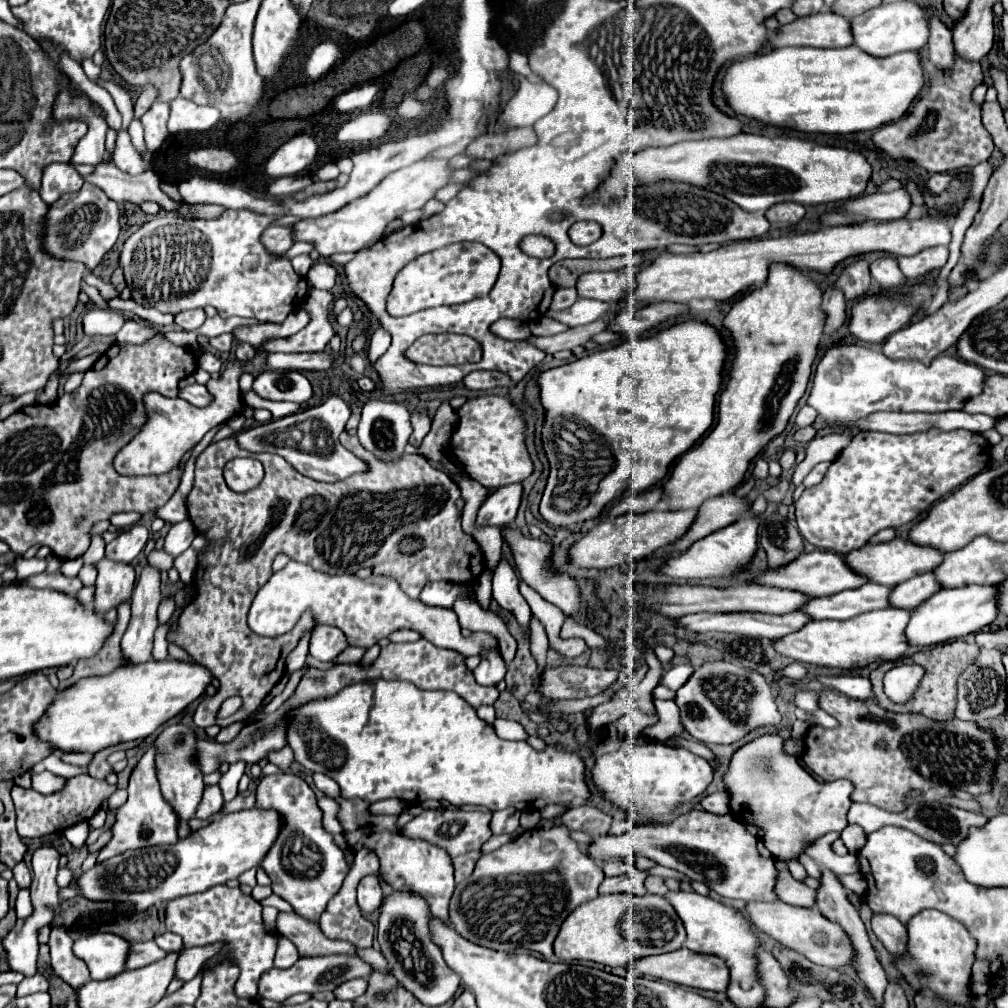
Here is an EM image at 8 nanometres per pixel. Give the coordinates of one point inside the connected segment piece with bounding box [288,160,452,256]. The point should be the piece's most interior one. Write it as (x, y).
(361, 221)

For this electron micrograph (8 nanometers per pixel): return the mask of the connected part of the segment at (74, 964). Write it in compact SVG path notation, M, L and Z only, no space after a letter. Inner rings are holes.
M52 928L50 932L50 964L56 976L60 976L72 988L80 988L90 980L88 966L72 954L72 938L64 928Z

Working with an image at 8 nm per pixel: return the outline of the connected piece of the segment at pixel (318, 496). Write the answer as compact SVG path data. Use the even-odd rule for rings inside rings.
M344 431L339 436L339 442L354 456L360 456L364 462L368 462L368 472L352 474L346 480L324 484L316 482L312 478L302 476L296 472L284 458L276 454L254 454L248 450L238 448L234 438L220 440L210 444L198 458L196 458L196 476L192 492L188 494L186 508L188 518L192 520L198 534L202 534L208 540L208 546L204 552L198 552L198 568L192 582L192 602L182 610L178 624L180 630L176 636L170 636L176 644L180 644L198 664L206 666L220 682L214 696L204 696L194 712L196 726L210 726L218 724L221 728L240 722L248 718L270 694L274 684L284 676L286 672L286 656L296 648L300 636L304 630L312 628L312 614L304 612L304 616L296 622L296 626L282 634L282 636L258 636L248 628L246 616L250 610L250 604L256 596L256 592L264 586L264 582L270 580L273 574L272 563L276 554L284 552L296 562L310 564L312 568L326 572L326 574L354 574L356 570L368 566L378 576L392 576L400 584L400 588L410 596L418 598L422 586L426 582L434 580L446 580L446 582L474 582L482 570L484 570L484 556L480 546L472 536L466 534L460 528L460 508L456 500L460 498L460 488L454 480L450 480L448 474L432 466L426 458L418 454L404 454L400 462L396 464L384 464L378 458L374 458L370 452L362 448L357 435L350 435ZM238 456L250 456L262 462L264 466L264 480L258 484L258 488L252 488L248 492L234 492L228 488L222 476L222 468L228 460ZM240 696L242 708L232 714L230 718L216 720L216 712L220 704L230 698Z

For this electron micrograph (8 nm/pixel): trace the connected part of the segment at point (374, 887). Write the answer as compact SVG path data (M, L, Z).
M364 876L364 880L360 880L358 884L358 906L362 912L374 912L378 910L382 902L382 888L378 882L378 876Z

